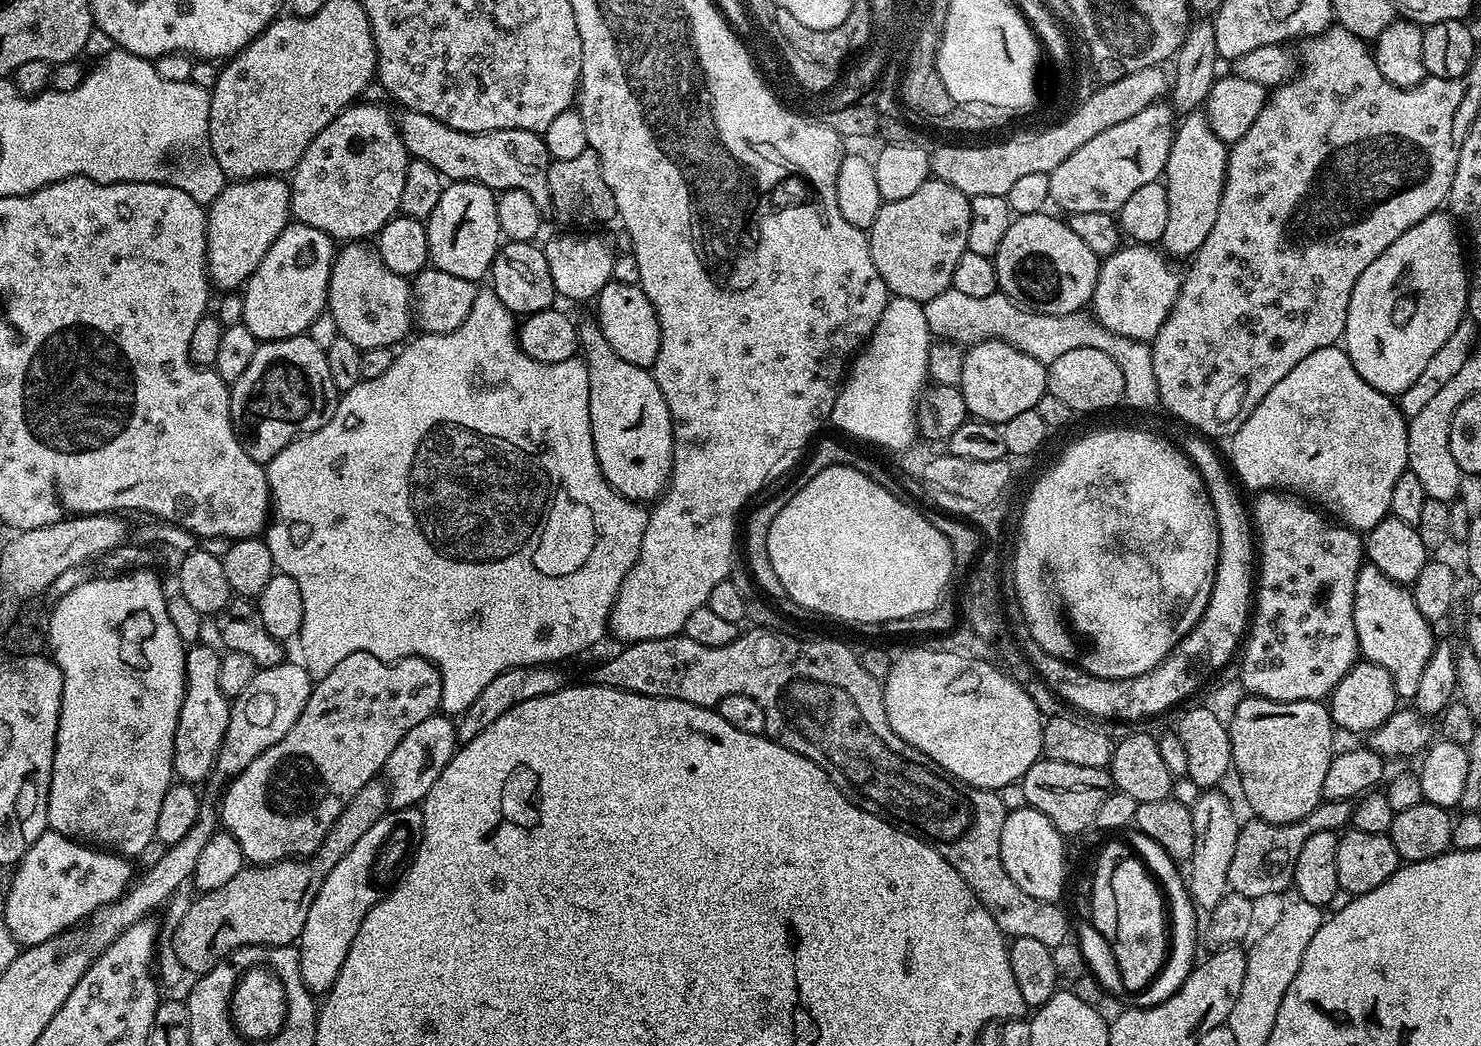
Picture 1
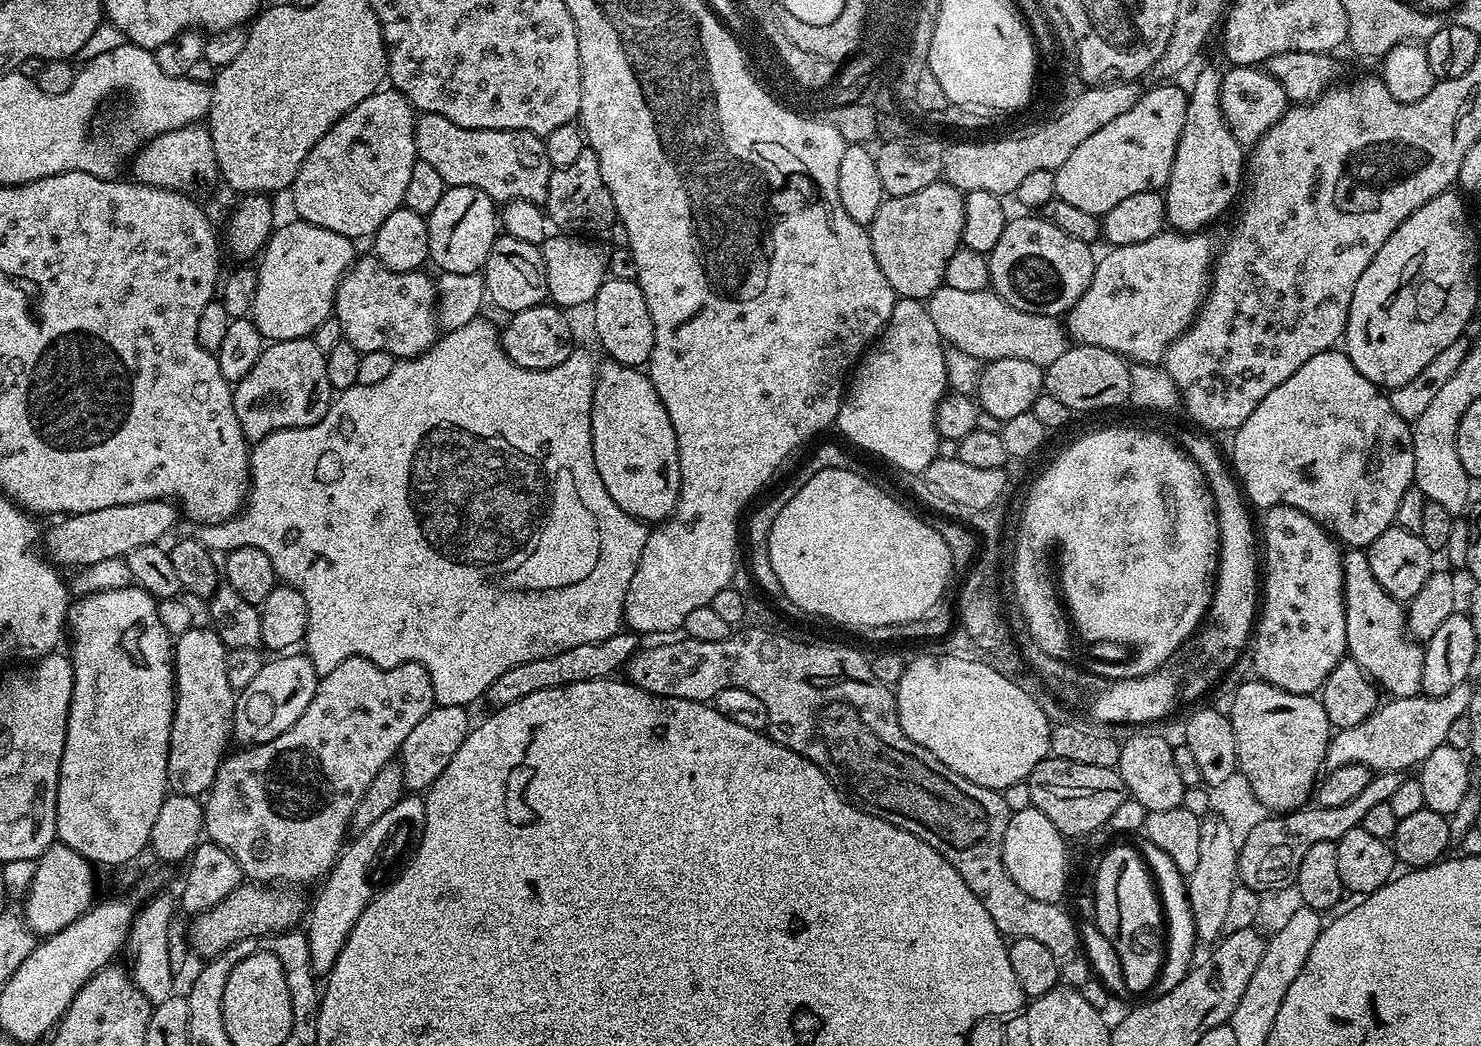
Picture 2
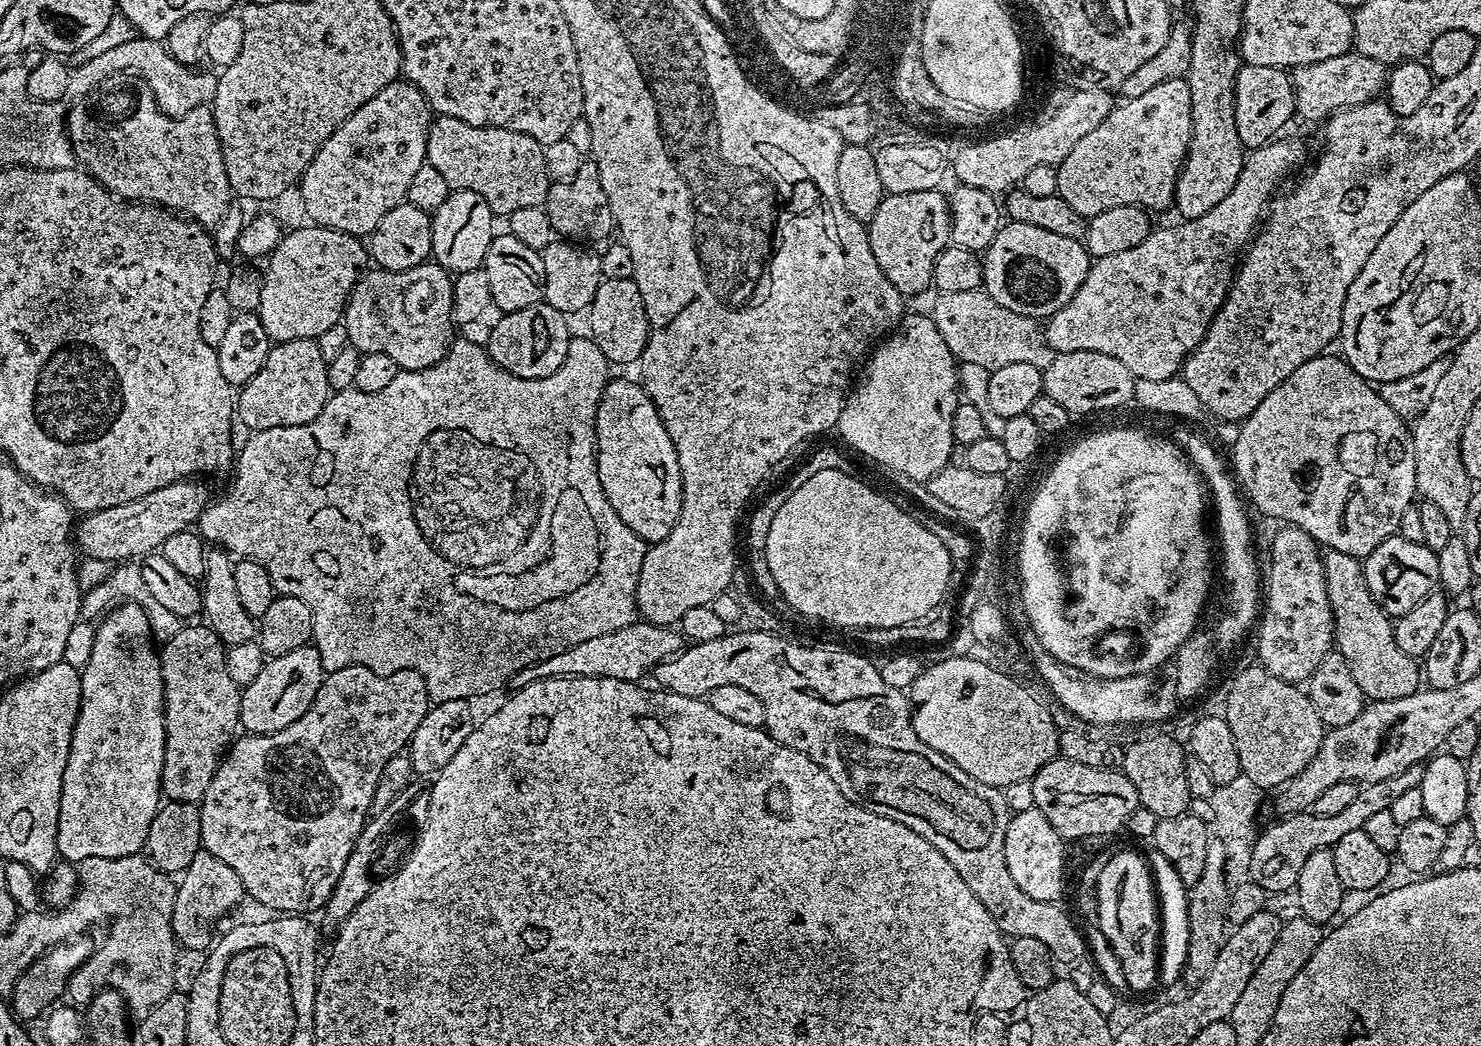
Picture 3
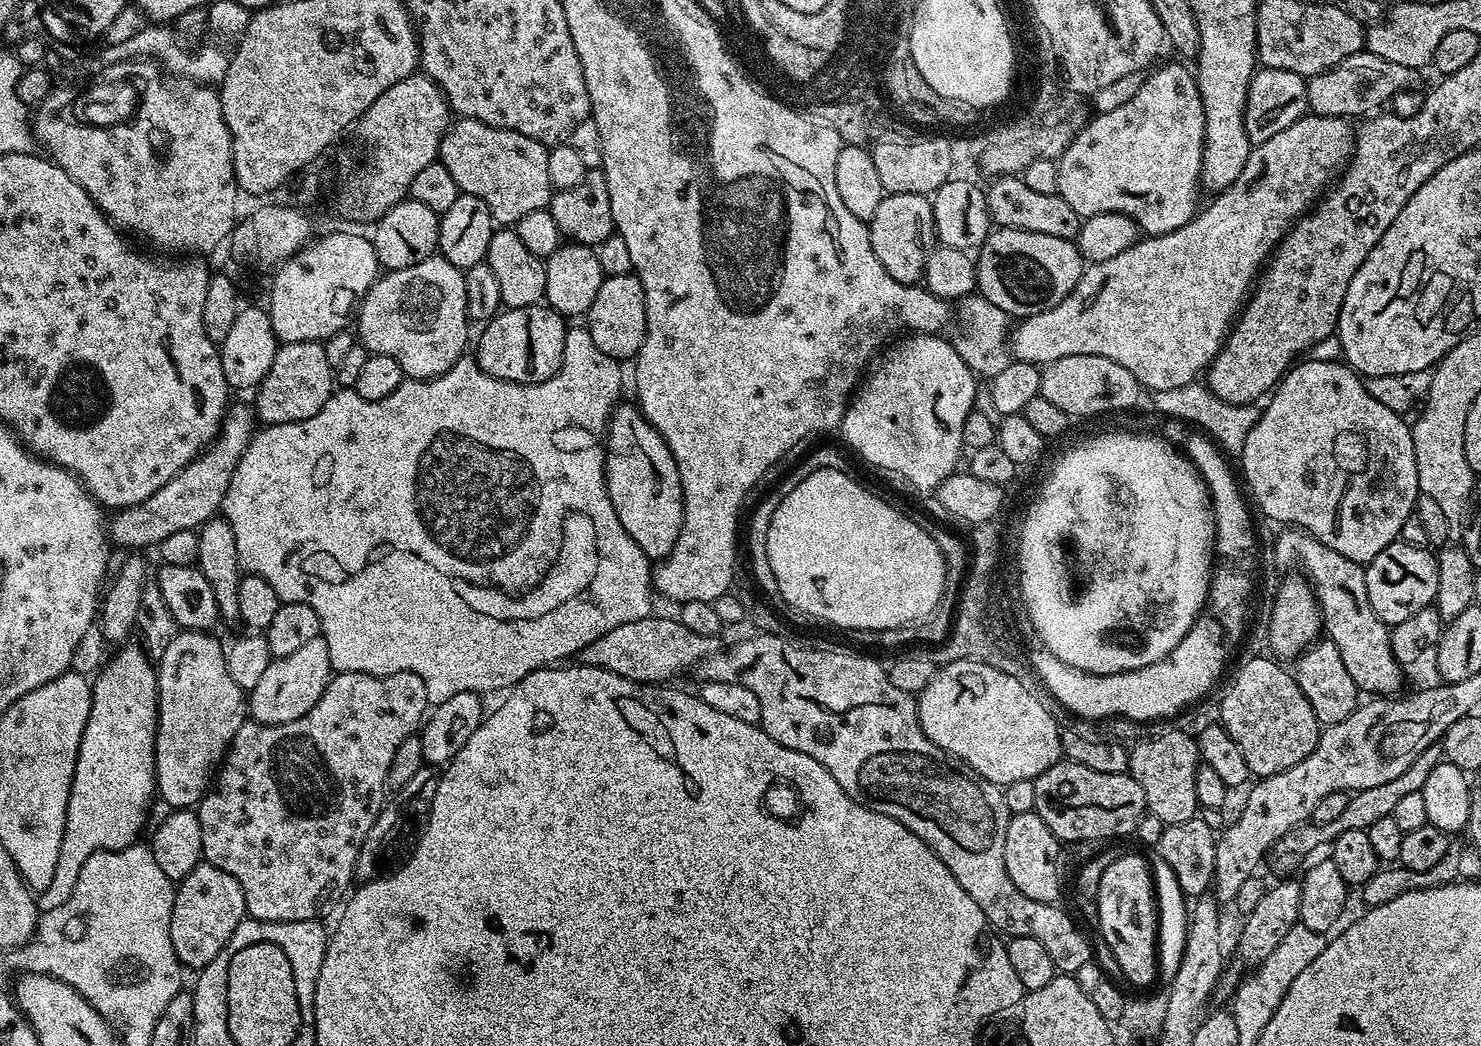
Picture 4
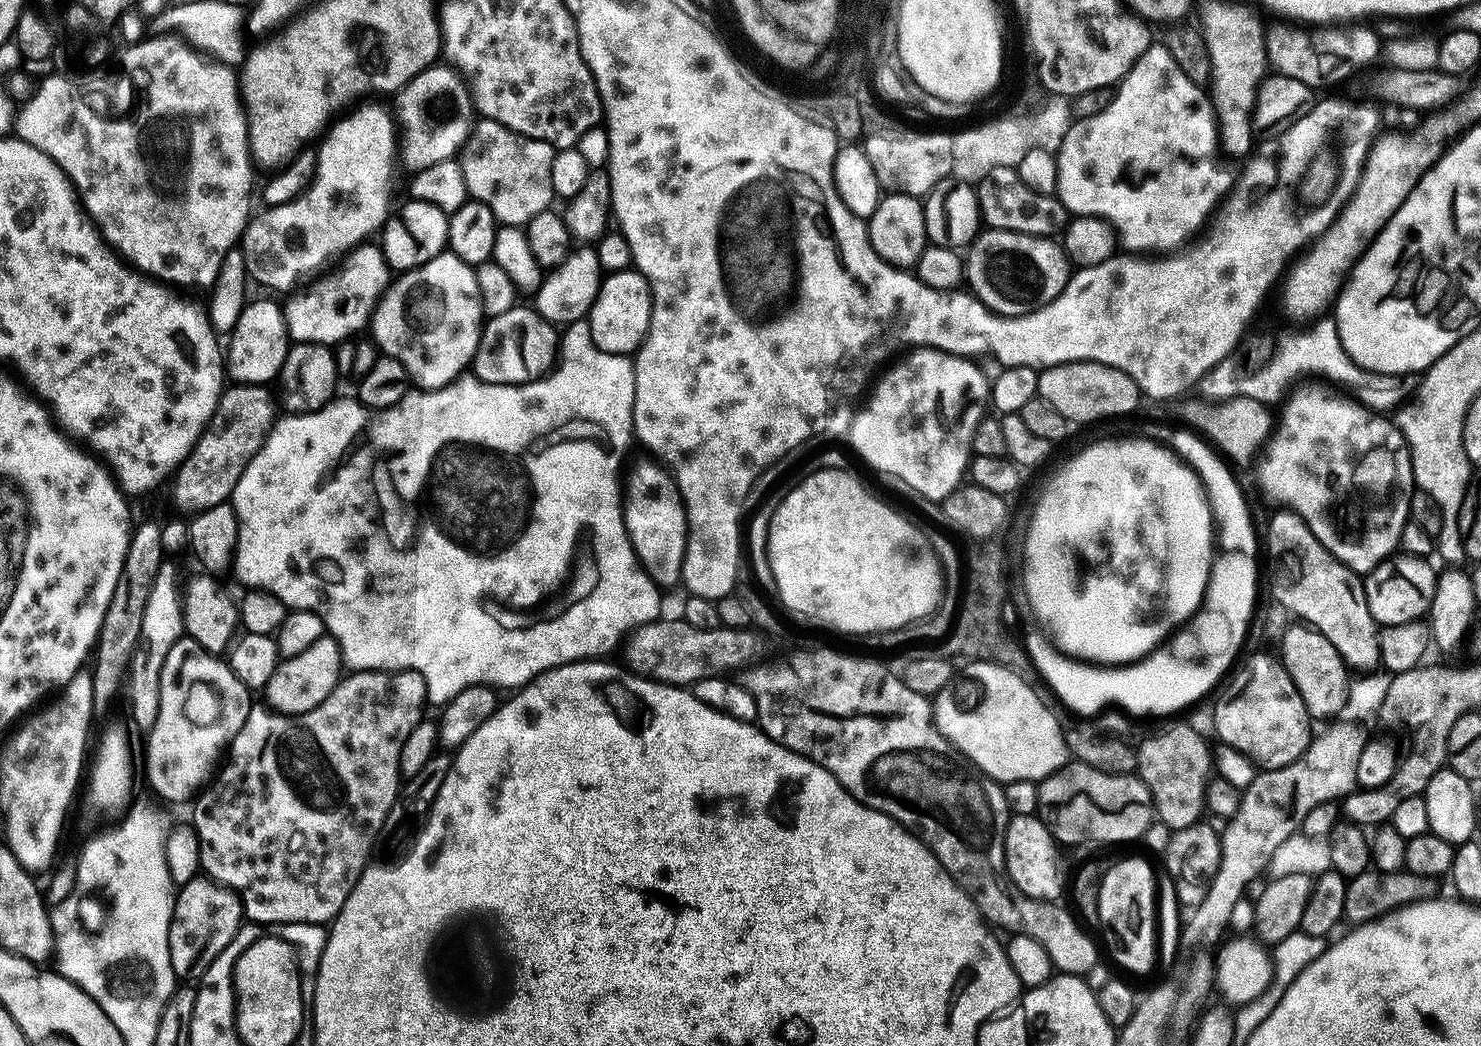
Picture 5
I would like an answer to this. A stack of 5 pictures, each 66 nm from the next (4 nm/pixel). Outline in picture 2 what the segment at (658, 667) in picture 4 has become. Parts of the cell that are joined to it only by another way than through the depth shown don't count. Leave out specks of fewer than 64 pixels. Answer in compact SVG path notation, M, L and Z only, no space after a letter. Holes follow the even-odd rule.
M621 630L615 636L604 640L600 644L587 644L586 646L574 646L565 652L559 652L546 658L534 658L530 662L522 662L506 674L501 674L499 678L494 678L490 682L486 693L486 700L492 703L493 709L505 708L508 704L513 704L515 700L526 698L530 694L538 694L538 690L550 690L551 688L561 688L573 682L583 680L602 680L611 677L613 674L627 665L628 659L638 650L637 633L631 630Z

